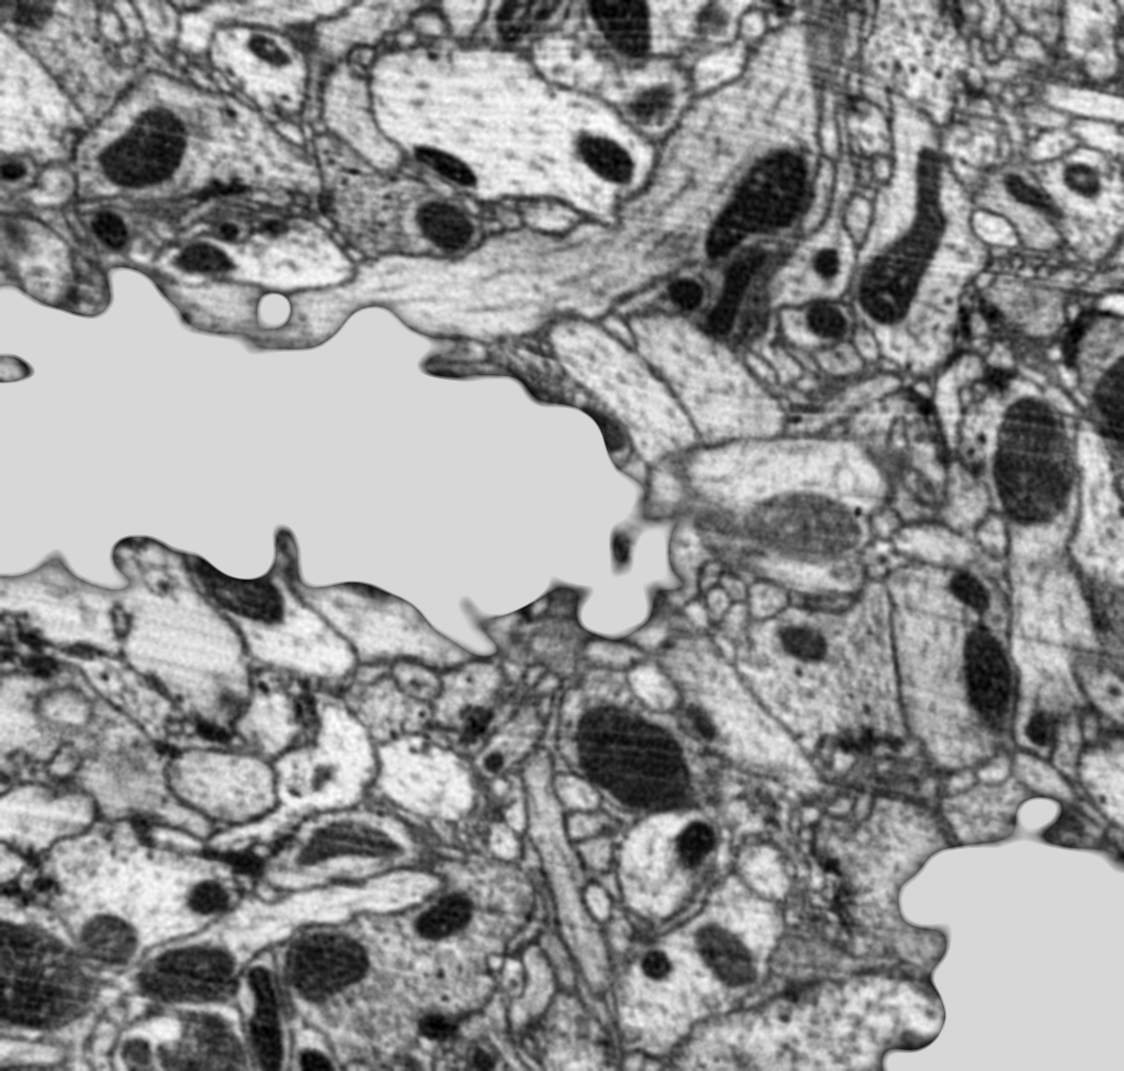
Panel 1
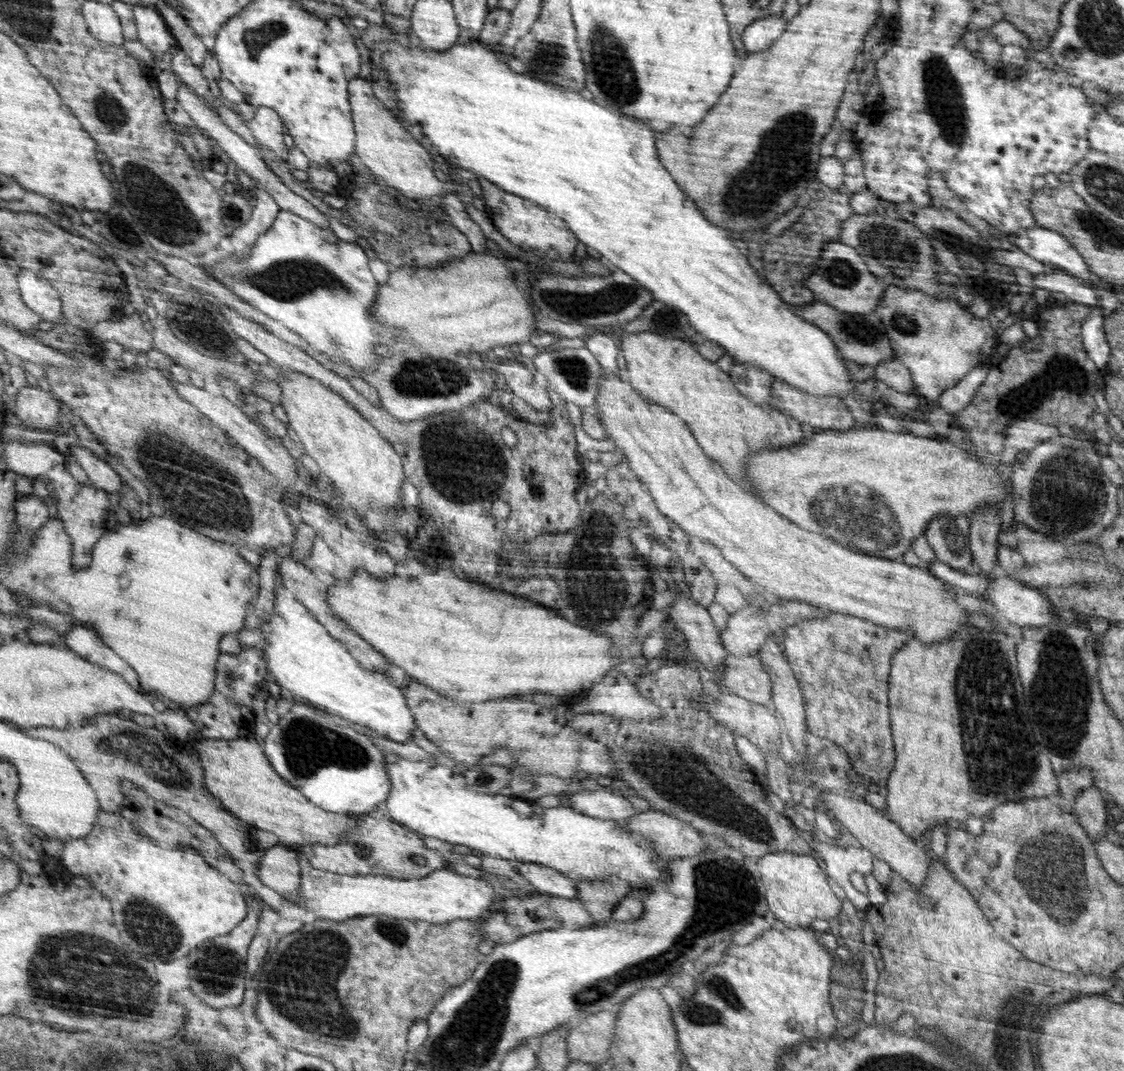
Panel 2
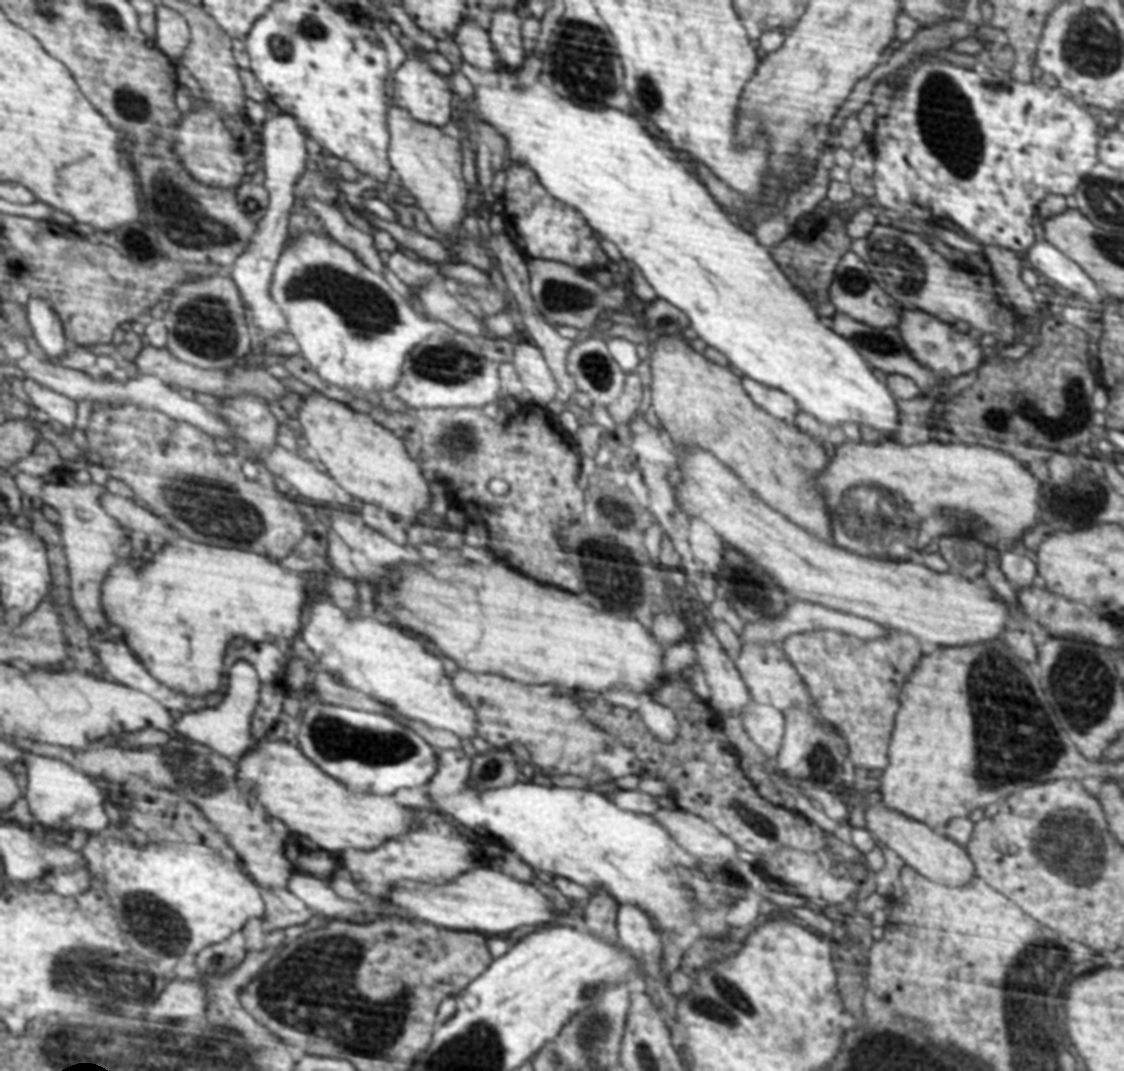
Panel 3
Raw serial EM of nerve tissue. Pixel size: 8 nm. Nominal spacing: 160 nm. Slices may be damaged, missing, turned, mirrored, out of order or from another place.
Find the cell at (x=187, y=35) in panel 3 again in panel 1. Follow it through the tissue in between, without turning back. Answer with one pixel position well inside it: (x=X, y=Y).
(x=160, y=18)

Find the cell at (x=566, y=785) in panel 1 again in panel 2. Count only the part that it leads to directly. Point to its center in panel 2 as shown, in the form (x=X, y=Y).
(x=606, y=805)

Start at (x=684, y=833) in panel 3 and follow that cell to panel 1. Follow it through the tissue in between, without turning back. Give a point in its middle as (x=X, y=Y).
(x=579, y=826)

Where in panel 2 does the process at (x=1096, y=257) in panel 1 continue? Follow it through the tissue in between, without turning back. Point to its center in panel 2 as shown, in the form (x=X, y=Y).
(x=1123, y=193)

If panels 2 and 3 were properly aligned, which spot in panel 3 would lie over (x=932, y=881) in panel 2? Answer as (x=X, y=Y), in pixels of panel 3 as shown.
(x=936, y=855)

